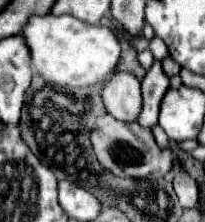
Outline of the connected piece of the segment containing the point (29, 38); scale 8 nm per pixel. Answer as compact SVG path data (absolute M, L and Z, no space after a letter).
M32 16L22 30L32 56L32 66L52 84L92 86L104 84L120 62L120 40L108 26L86 24L72 16Z

